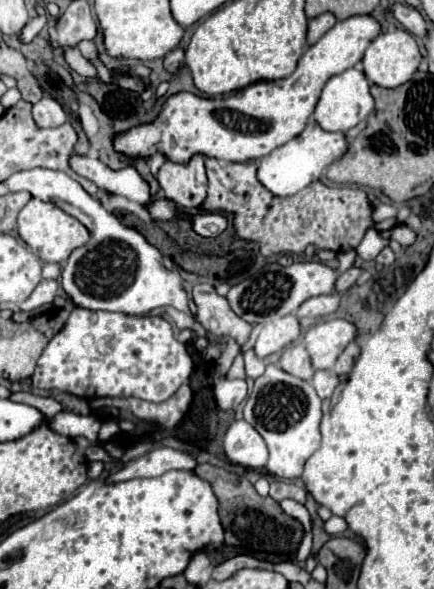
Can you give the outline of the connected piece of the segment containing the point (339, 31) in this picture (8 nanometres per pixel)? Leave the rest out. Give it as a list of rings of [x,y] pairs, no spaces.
[[[349,16],[347,20],[337,22],[315,46],[305,50],[297,70],[289,78],[283,78],[281,86],[273,82],[255,82],[243,92],[231,94],[227,98],[199,98],[189,92],[179,92],[167,98],[153,124],[135,126],[119,134],[115,138],[115,150],[127,154],[129,158],[161,152],[173,162],[187,162],[191,154],[203,154],[231,162],[263,158],[277,146],[301,134],[317,106],[325,82],[333,74],[341,74],[343,70],[361,62],[367,46],[379,34],[381,24],[373,16]]]

